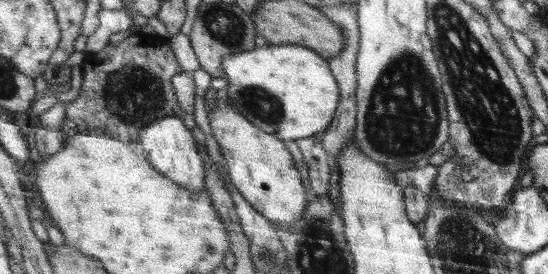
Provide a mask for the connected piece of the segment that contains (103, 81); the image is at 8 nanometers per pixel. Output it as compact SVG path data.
M133 34L133 40L127 38L123 43L110 43L102 52L87 54L83 70L86 81L82 86L81 98L75 104L71 101L67 106L69 110L67 110L66 119L75 122L76 128L81 130L81 133L97 130L121 142L135 144L135 142L141 142L141 132L158 121L168 117L180 117L185 121L185 110L182 108L178 89L174 83L175 78L185 71L180 58L176 56L171 35L134 36Z

